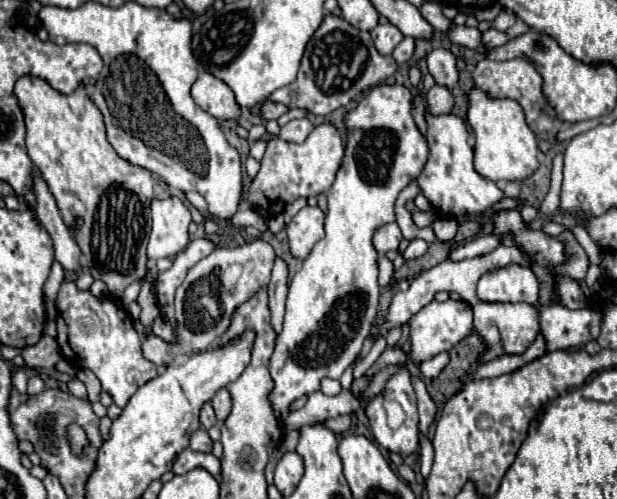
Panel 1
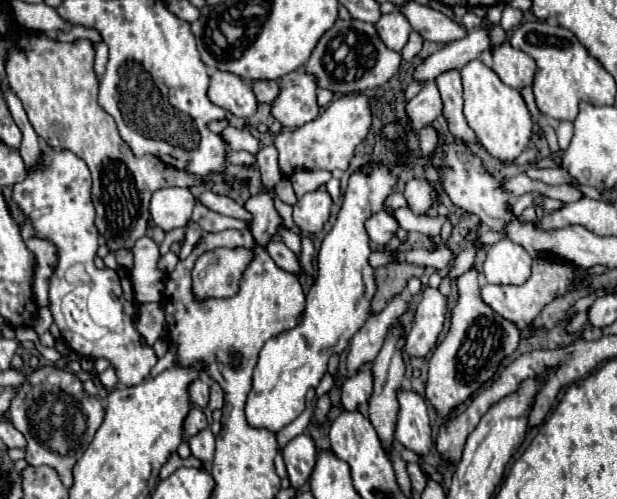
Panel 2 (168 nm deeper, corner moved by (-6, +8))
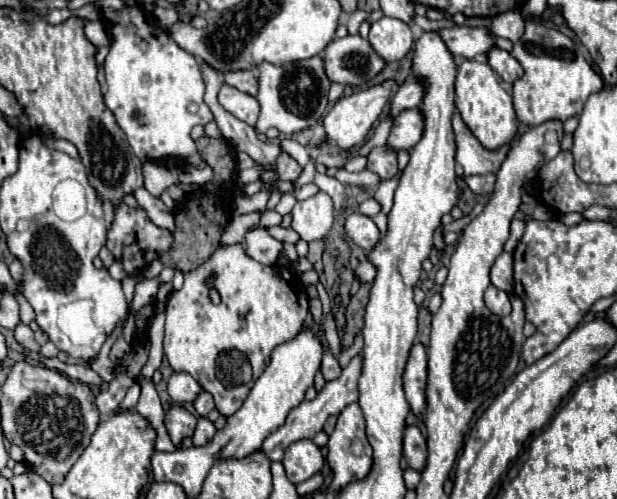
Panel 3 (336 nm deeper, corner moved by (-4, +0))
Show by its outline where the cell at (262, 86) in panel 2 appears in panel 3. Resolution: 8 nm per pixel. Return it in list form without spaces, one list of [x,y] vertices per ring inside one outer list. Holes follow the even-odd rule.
[[[252,69],[226,73],[226,75],[224,75],[224,81],[226,81],[228,85],[232,85],[232,87],[236,87],[236,89],[248,93],[248,95],[252,95],[252,97],[256,97],[256,93],[258,93],[258,79],[256,79],[256,75],[254,75]]]

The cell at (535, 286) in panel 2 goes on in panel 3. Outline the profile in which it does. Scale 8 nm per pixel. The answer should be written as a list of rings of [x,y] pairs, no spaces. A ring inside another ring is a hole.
[[[490,285],[484,293],[484,303],[486,307],[494,313],[494,315],[510,315],[512,311],[512,305],[510,305],[510,299],[504,291],[496,289],[494,285]]]

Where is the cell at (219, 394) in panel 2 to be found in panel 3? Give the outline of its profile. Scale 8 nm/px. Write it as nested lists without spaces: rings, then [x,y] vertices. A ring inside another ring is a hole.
[[[202,391],[202,393],[196,397],[196,401],[194,401],[194,409],[196,409],[196,413],[198,413],[200,417],[206,417],[206,415],[214,409],[214,399],[212,399],[212,395],[206,393],[206,391]]]

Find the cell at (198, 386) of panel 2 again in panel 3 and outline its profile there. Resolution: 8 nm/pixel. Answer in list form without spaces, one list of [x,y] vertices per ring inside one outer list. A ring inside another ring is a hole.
[[[174,373],[168,381],[168,393],[176,403],[194,403],[202,387],[188,373]]]

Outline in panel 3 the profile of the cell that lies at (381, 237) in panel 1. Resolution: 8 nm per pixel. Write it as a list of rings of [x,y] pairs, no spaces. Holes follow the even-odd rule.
[[[352,213],[352,215],[346,219],[344,227],[346,227],[348,237],[350,237],[356,245],[360,245],[362,249],[366,249],[366,251],[372,251],[372,249],[376,247],[378,239],[382,237],[382,235],[380,235],[380,229],[376,227],[376,223],[374,223],[370,217],[362,215],[362,213]]]

